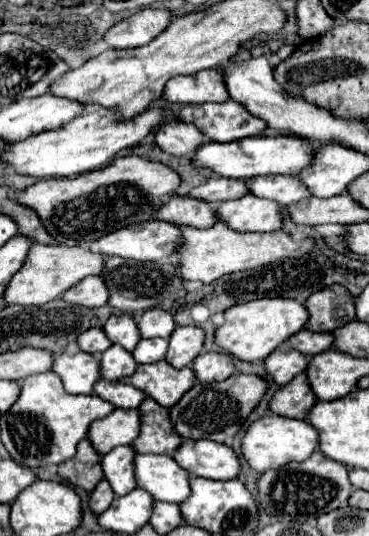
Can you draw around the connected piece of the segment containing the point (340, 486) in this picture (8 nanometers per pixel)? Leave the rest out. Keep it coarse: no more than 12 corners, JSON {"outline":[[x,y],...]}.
{"outline":[[313,452],[267,470],[257,506],[277,520],[345,506],[347,468]]}

